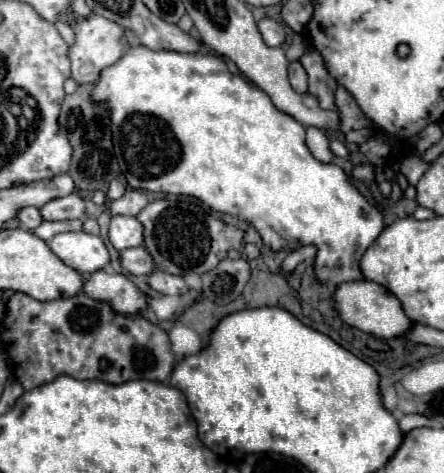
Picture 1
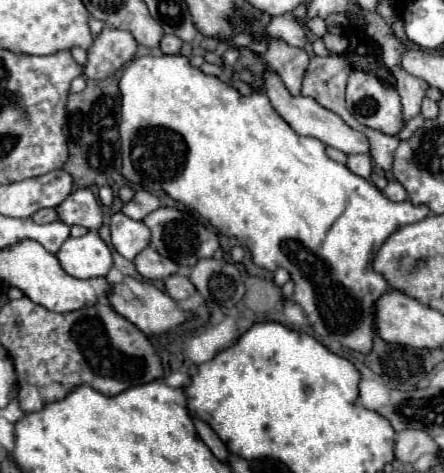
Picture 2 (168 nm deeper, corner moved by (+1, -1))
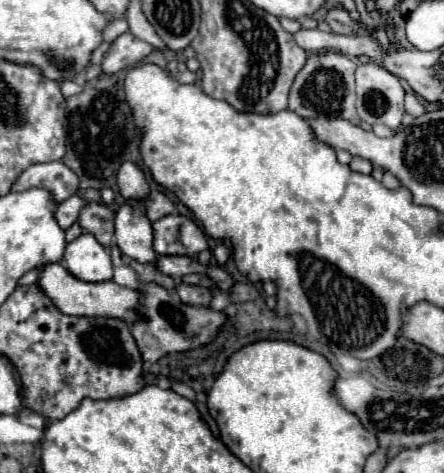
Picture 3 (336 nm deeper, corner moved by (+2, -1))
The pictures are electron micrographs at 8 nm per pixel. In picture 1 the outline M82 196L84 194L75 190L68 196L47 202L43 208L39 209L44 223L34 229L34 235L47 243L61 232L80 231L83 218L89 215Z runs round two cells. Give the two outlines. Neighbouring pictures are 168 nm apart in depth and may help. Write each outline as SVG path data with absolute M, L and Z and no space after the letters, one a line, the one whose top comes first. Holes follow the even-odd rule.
M74 191L68 196L55 198L40 208L44 221L65 221L83 219L89 215L84 206L84 194Z
M83 219L65 220L65 221L44 221L43 224L37 226L33 233L45 242L49 242L53 236L57 236L61 232L77 232L82 229Z

